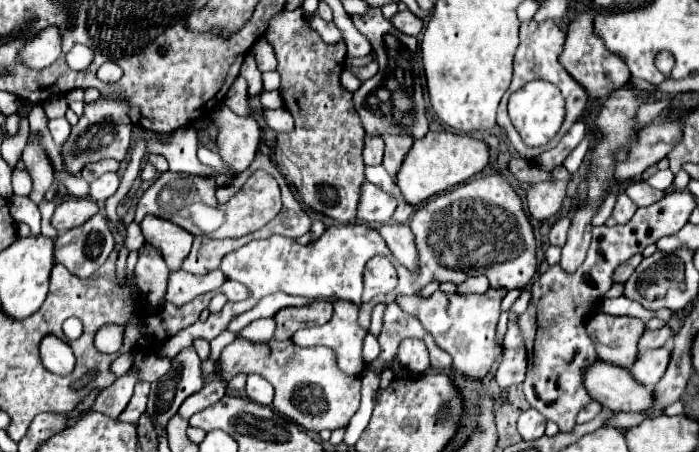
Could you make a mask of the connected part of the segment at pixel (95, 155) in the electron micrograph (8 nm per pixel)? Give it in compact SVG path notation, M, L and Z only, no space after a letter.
M100 97L92 103L86 103L80 121L72 127L72 133L62 147L66 169L72 173L78 173L86 163L94 163L104 157L124 161L130 145L130 129L132 129L132 121L128 113L130 113L130 103L126 103L126 99L120 99L120 97L116 99Z

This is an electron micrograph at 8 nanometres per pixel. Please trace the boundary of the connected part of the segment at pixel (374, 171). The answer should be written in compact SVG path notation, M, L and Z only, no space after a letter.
M382 165L366 167L366 179L370 183L374 183L376 187L380 187L384 193L392 195L394 199L402 199L402 191L394 185L394 179L390 179L390 175L386 173L386 169Z

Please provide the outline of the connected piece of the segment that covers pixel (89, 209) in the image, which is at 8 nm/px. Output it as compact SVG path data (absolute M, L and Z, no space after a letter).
M64 199L58 203L52 215L52 225L58 229L58 233L64 233L86 223L94 213L98 213L98 205L92 199Z

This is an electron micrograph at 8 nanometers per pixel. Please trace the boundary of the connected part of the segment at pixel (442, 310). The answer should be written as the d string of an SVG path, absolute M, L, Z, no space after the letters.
M490 287L482 295L460 295L442 291L436 291L428 299L422 299L420 293L400 295L396 303L402 307L402 311L418 317L424 329L432 333L438 347L452 355L454 369L472 377L484 377L490 371L492 363L502 353L502 345L496 343L496 325L504 295L506 295L504 289Z

